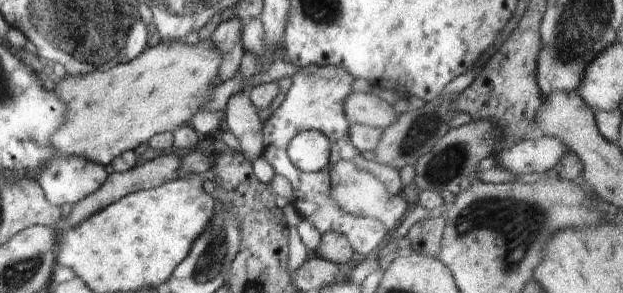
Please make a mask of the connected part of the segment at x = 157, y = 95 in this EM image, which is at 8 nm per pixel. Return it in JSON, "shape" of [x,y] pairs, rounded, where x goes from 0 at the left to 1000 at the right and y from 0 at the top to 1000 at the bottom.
{"shape":[[[337,133],[313,154],[302,154],[297,140],[258,140],[249,160],[234,164],[220,201],[201,222],[188,222],[169,249],[156,242],[146,256],[108,263],[88,304],[91,338],[108,358],[108,406],[79,474],[79,502],[85,502],[85,529],[79,529],[79,543],[93,529],[130,529],[167,570],[201,515],[217,512],[223,495],[236,488],[246,461],[278,454],[332,358],[345,300],[342,276],[352,256],[352,229],[355,174]]]}

